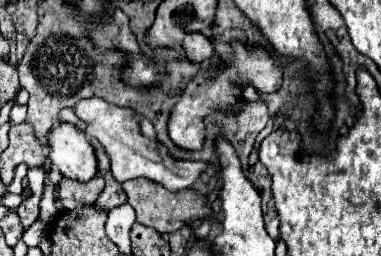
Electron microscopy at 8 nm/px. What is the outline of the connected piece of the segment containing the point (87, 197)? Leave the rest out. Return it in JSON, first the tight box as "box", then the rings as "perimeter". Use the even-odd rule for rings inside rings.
{"box":[59,176,105,210],"perimeter":[[[95,176],[95,180],[89,180],[89,182],[83,182],[83,184],[75,184],[73,180],[61,178],[61,182],[59,182],[61,204],[67,210],[91,206],[91,204],[95,204],[99,194],[103,192],[103,186],[105,186],[105,182],[103,182],[101,176]]]}

